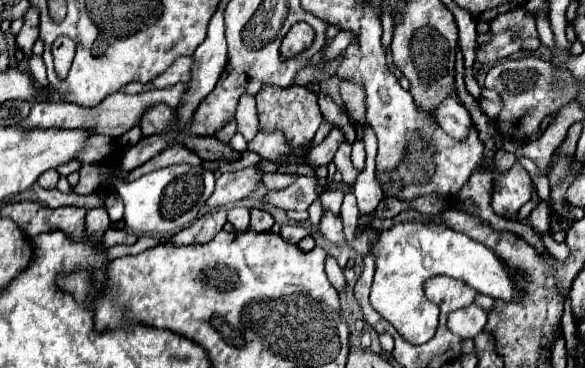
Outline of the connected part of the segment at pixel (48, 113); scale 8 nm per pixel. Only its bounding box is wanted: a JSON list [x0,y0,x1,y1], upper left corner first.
[19,84,187,138]

